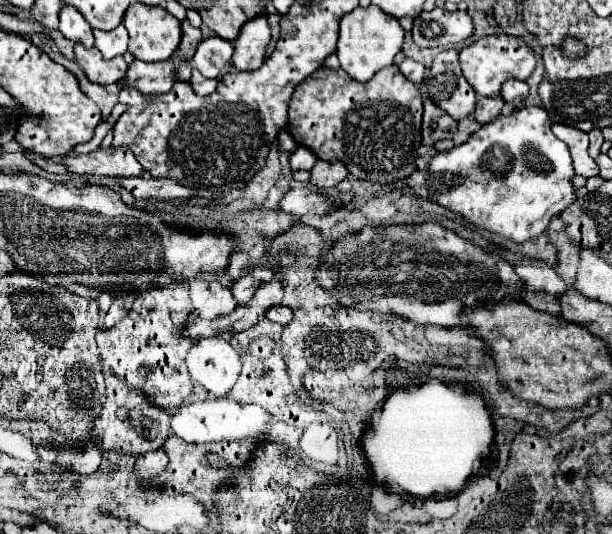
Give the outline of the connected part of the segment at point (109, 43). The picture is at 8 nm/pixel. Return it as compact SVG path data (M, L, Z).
M120 24L118 28L114 28L112 32L102 32L102 30L94 30L94 38L96 38L96 48L102 52L102 56L114 58L118 54L124 54L128 50L128 34L126 28Z

